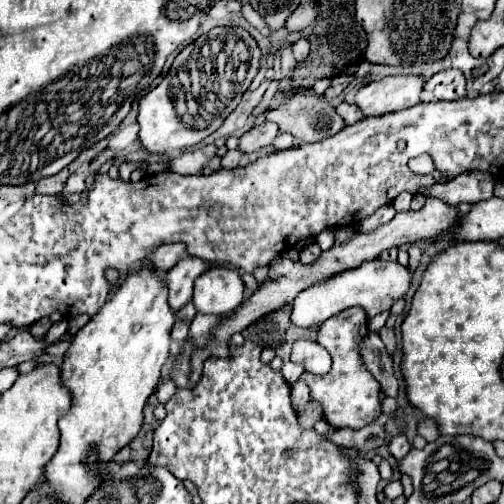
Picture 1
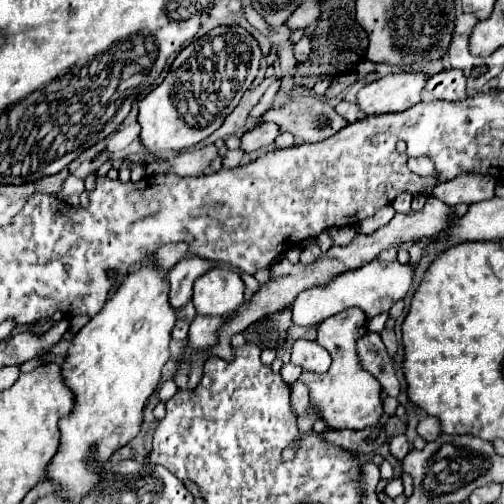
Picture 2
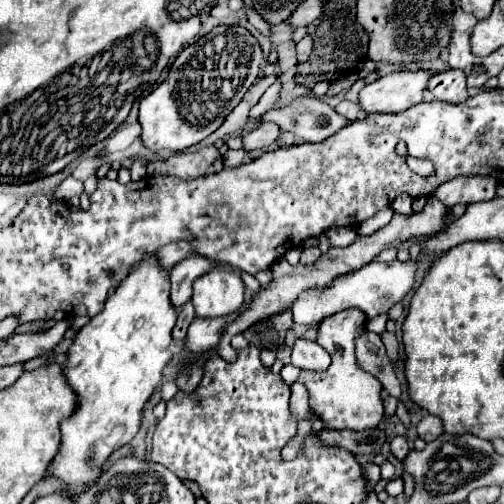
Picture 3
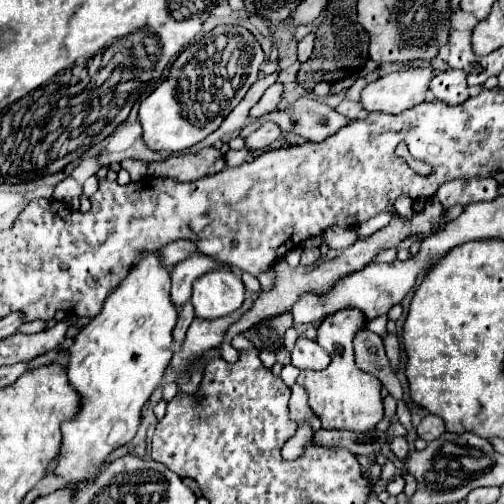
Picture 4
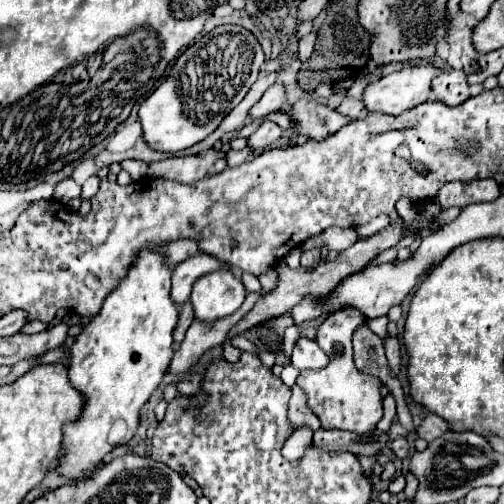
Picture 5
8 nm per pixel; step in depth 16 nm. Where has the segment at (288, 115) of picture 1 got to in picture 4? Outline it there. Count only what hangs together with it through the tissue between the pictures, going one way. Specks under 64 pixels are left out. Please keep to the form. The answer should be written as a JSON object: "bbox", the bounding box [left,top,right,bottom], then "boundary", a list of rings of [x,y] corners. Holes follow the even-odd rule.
{"bbox":[264,98,348,140],"boundary":[[[300,98],[286,110],[276,110],[264,116],[276,122],[282,130],[292,130],[306,140],[324,140],[348,124],[348,118],[332,110],[320,100]]]}

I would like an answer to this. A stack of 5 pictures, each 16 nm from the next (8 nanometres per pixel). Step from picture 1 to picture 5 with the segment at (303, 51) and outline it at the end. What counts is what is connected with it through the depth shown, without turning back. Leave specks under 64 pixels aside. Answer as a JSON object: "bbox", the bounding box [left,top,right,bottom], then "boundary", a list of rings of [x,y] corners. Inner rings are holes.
{"bbox":[298,32,318,62],"boundary":[[[310,32],[310,34],[306,34],[306,36],[300,38],[300,42],[298,42],[298,58],[302,62],[306,62],[310,58],[310,54],[314,50],[314,44],[316,44],[316,38],[318,38],[316,32]]]}

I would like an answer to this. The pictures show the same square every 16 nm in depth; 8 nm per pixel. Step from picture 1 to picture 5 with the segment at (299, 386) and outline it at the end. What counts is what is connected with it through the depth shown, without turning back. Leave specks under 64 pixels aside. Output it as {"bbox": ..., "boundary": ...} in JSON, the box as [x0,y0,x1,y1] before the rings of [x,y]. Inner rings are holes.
{"bbox":[288,384,320,432],"boundary":[[[295,384],[291,390],[292,396],[288,408],[288,419],[290,423],[295,426],[296,430],[301,426],[307,426],[315,432],[320,428],[320,420],[307,407],[306,395],[297,384]]]}

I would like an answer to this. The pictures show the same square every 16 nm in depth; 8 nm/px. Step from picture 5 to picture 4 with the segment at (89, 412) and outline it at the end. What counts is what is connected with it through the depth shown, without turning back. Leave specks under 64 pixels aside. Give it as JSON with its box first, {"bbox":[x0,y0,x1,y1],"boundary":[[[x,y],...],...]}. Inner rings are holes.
{"bbox":[54,252,178,484],"boundary":[[[142,252],[142,256],[140,256],[140,260],[136,262],[136,266],[130,268],[128,276],[126,276],[126,278],[120,282],[120,286],[106,298],[100,314],[96,314],[96,316],[82,328],[82,332],[76,336],[74,344],[70,346],[70,362],[68,362],[68,366],[66,366],[66,372],[68,372],[68,382],[70,382],[72,388],[78,390],[80,396],[82,396],[82,408],[80,408],[80,414],[78,414],[74,420],[68,420],[68,422],[62,424],[62,450],[60,450],[60,456],[58,456],[58,460],[56,460],[56,468],[54,468],[54,472],[56,472],[58,476],[62,476],[68,484],[80,484],[82,480],[92,480],[92,478],[96,476],[96,472],[100,470],[100,466],[104,464],[104,458],[106,458],[114,448],[124,446],[124,444],[128,444],[128,442],[134,438],[134,434],[136,434],[136,430],[138,430],[138,424],[140,424],[140,410],[142,410],[142,406],[148,402],[150,394],[162,384],[164,370],[168,368],[168,364],[170,364],[170,360],[172,360],[170,344],[172,344],[172,330],[174,330],[174,326],[176,326],[176,320],[178,320],[178,312],[176,312],[176,306],[174,306],[172,300],[170,300],[170,268],[164,268],[164,262],[160,260],[160,254],[158,254],[158,252]]]}

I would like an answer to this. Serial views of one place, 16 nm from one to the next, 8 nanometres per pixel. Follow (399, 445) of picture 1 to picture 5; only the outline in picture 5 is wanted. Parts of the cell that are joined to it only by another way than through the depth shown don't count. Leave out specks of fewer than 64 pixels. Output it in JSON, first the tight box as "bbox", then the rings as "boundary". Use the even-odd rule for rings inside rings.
{"bbox":[392,438,410,458],"boundary":[[[396,438],[392,442],[392,452],[398,456],[398,458],[406,458],[410,454],[410,442],[406,438]]]}

